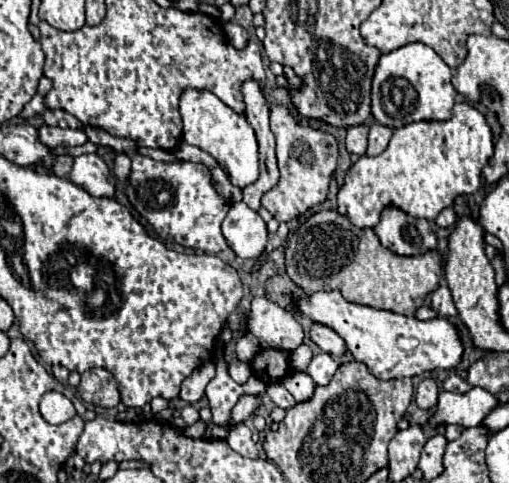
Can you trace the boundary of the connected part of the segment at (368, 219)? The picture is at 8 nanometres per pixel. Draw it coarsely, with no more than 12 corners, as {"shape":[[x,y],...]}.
{"shape":[[471,103],[393,131],[339,189],[375,227],[385,205],[429,221],[481,189],[493,133]]}

